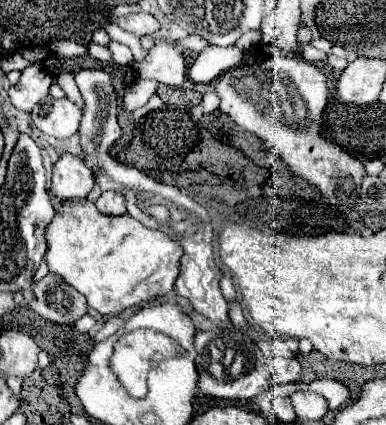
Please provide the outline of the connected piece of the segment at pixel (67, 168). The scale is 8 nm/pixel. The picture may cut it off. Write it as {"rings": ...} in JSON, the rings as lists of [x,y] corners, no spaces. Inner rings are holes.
{"rings":[[[64,154],[54,164],[50,192],[54,194],[56,204],[86,198],[88,192],[92,190],[92,186],[94,186],[92,170],[86,168],[82,158],[76,158],[72,154]]]}

